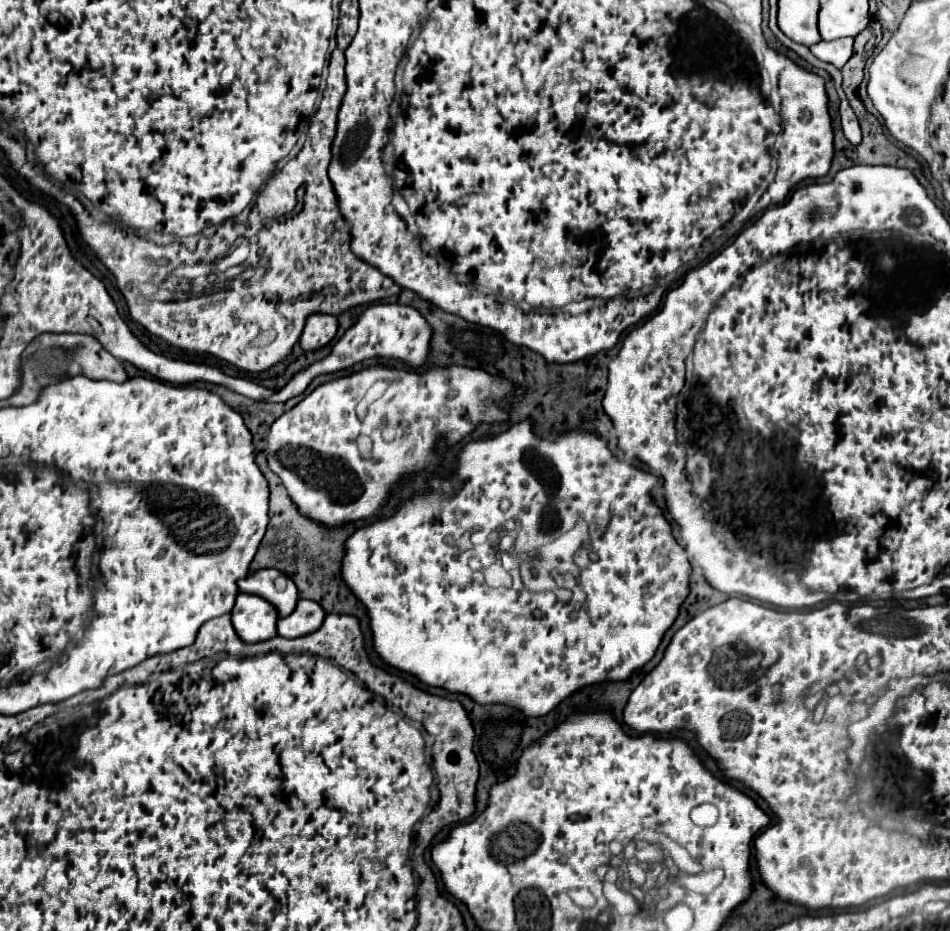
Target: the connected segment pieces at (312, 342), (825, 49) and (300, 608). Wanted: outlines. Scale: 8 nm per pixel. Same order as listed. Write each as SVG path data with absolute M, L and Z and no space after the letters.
M310 314L306 318L302 336L300 336L300 346L302 350L316 350L326 346L338 330L338 320L336 316L330 314Z
M836 38L832 42L818 42L816 46L812 46L812 54L824 62L834 64L836 68L842 68L848 58L852 56L852 42L854 38Z
M298 600L294 612L286 618L278 620L278 634L284 638L298 638L298 636L306 636L312 630L318 630L322 626L326 612L322 610L322 606L318 602L312 600Z

